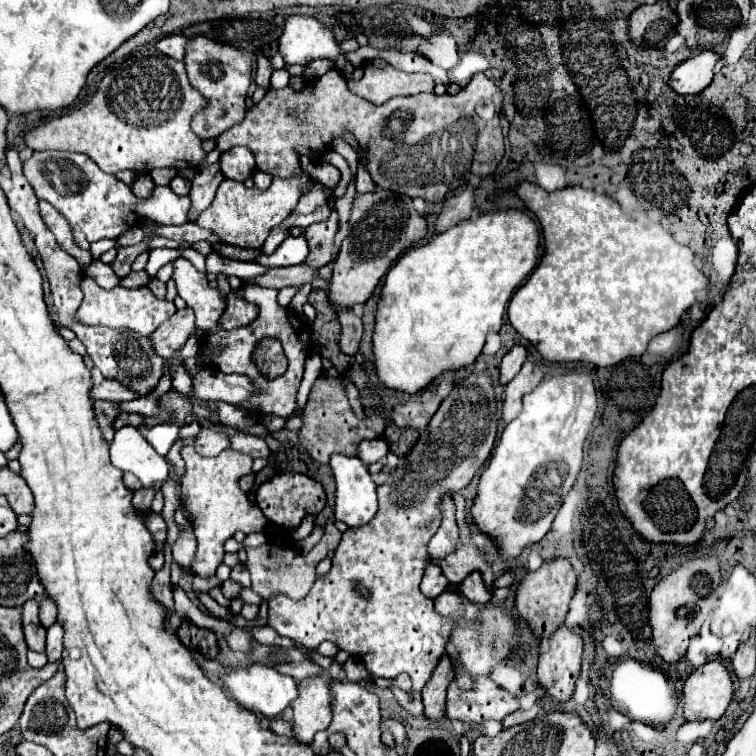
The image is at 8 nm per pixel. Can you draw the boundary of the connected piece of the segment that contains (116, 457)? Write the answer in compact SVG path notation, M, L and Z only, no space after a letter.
M133 426L115 432L111 442L111 464L123 472L133 472L143 488L149 490L153 490L157 482L165 482L169 476L165 458L159 456Z

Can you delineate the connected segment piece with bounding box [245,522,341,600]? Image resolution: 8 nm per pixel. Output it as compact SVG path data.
M327 524L325 526L325 536L311 548L311 552L303 554L295 548L287 548L287 546L279 546L279 544L269 544L265 542L263 546L257 546L257 548L245 548L247 552L247 562L245 562L245 568L249 570L251 574L251 588L253 592L257 592L261 598L269 600L273 594L287 594L289 598L303 598L311 584L315 582L315 570L317 570L317 564L329 554L329 550L333 552L337 548L341 540L341 532L335 528L335 524Z

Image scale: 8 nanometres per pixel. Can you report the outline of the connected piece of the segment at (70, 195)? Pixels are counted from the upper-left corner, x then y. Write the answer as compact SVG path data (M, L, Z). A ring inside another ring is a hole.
M57 150L33 152L33 156L27 162L23 162L23 174L33 186L37 198L57 208L67 218L71 228L83 232L89 242L97 242L101 238L117 240L123 232L121 228L129 226L135 216L151 218L165 226L179 226L189 222L189 196L177 196L169 186L155 186L149 198L139 198L127 184L123 184L111 174L105 174L85 154Z

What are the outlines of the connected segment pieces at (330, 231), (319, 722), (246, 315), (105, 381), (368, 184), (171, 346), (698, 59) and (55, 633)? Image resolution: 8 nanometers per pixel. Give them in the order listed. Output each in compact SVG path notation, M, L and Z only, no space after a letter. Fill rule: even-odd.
M331 208L331 216L323 222L311 224L305 230L305 238L309 244L309 256L305 260L311 268L323 268L333 260L333 246L335 246L335 234L339 230L339 216L337 208Z
M327 674L299 682L299 698L293 708L293 732L303 744L311 744L319 730L327 730L333 718L331 712L331 678Z
M231 290L227 294L225 302L227 302L225 312L219 318L219 328L221 330L233 330L233 328L245 326L245 324L249 324L249 322L255 320L257 308L253 304L247 304L247 302L239 300L236 290Z
M97 368L91 370L91 378L93 378L93 386L91 386L91 390L89 390L89 398L91 398L91 400L123 402L123 400L133 400L133 398L137 398L137 394L131 392L129 388L121 386L119 382L113 382L113 380L101 376Z
M360 156L358 159L358 170L356 175L355 188L357 190L357 193L361 194L372 192L374 190L373 180Z
M183 308L183 310L177 310L171 320L163 322L151 334L151 342L155 346L155 352L169 360L177 350L185 346L189 336L195 332L197 332L195 314L191 308Z
M701 50L699 54L683 60L671 74L669 86L679 94L699 94L713 80L713 68L719 62L719 54L713 50Z
M55 622L51 628L47 628L47 658L49 662L61 658L61 652L63 652L63 626L59 622Z

